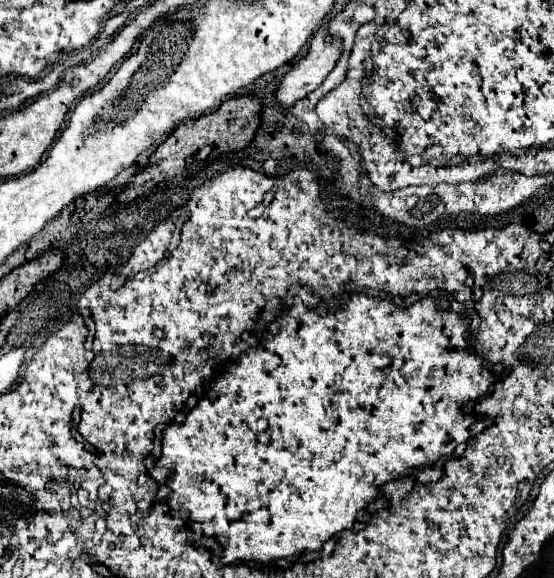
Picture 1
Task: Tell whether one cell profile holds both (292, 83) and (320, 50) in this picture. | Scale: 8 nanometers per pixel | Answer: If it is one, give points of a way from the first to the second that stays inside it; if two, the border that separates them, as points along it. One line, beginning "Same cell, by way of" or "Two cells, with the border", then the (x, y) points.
Same cell, by way of (306, 66)

